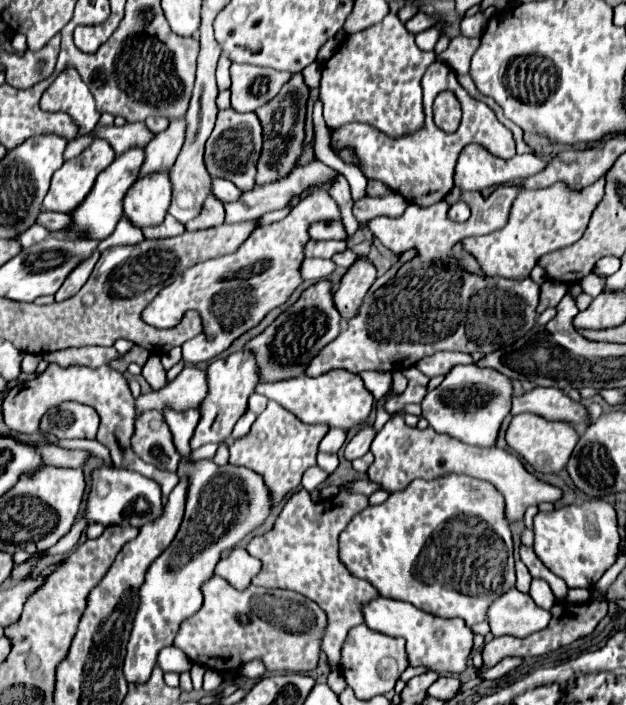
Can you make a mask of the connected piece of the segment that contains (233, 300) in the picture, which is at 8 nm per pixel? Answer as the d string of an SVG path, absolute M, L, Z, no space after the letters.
M314 188L306 198L300 200L300 204L280 222L272 222L266 226L258 226L242 244L236 252L228 254L228 256L220 256L214 260L206 260L200 264L194 264L192 268L184 270L170 286L164 288L164 292L160 292L150 304L148 308L142 310L142 320L154 328L174 328L180 318L184 316L186 310L198 310L202 314L204 320L204 330L202 334L198 334L196 338L188 340L182 346L182 358L188 364L198 364L204 360L212 360L218 354L222 354L238 336L242 336L246 330L254 328L270 310L274 310L276 306L282 306L290 294L302 284L300 278L300 266L304 260L304 244L308 242L308 226L312 222L318 220L338 220L340 212L336 202L326 194L324 188Z

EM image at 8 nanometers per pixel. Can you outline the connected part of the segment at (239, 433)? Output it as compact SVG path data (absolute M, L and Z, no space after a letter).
M250 410L247 412L237 421L235 424L231 437L233 440L237 440L243 438L249 431L256 420L257 415Z

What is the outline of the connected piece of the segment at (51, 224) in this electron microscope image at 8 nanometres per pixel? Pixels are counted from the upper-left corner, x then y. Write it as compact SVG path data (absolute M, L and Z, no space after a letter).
M42 212L38 224L46 226L50 232L54 230L64 230L72 224L72 216L70 214L58 214L58 212Z

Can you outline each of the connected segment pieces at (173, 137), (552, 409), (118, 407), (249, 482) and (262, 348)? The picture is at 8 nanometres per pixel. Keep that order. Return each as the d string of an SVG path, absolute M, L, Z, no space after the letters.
M178 118L168 124L168 128L160 134L156 134L148 144L146 144L146 162L140 170L140 176L146 172L158 172L164 168L172 168L176 162L176 156L180 154L180 148L184 144L186 136L186 120Z
M534 388L524 392L522 396L512 396L510 414L516 416L520 412L532 412L546 420L564 420L570 424L586 424L586 408L578 402L572 402L558 388Z
M50 364L42 374L38 374L36 378L28 380L28 382L22 382L20 386L16 386L14 390L10 390L6 394L6 398L2 402L4 422L14 432L34 434L40 426L40 420L42 420L44 412L48 412L48 408L54 408L62 402L88 404L98 412L102 422L100 422L100 430L96 434L96 440L110 450L110 458L112 458L114 466L134 470L134 472L142 474L144 478L154 480L160 486L164 498L172 492L172 488L178 484L178 474L160 470L152 464L146 464L144 460L140 460L134 454L134 450L130 446L130 438L134 434L134 418L136 418L134 398L130 394L126 378L120 372L112 370L110 366L100 366L100 368L70 366L70 368L62 368L58 364Z
M166 408L164 418L174 436L174 446L182 454L178 474L188 476L190 486L182 526L172 544L150 564L146 580L140 588L140 604L130 632L128 652L124 658L124 678L128 684L148 682L156 666L158 652L170 646L180 630L180 624L200 610L200 586L214 574L214 566L218 564L220 554L224 550L234 548L246 534L264 524L270 514L268 488L264 488L264 480L260 480L260 476L256 476L256 472L252 472L250 468L232 468L230 464L216 468L216 464L212 464L210 460L194 464L188 462L188 442L196 428L194 422L200 420L198 408L184 412Z
M320 280L308 286L300 298L286 308L262 334L252 338L246 348L256 352L256 360L260 364L262 380L284 380L292 376L300 376L312 356L324 348L324 344L332 342L342 330L342 316L334 306L332 284L330 280Z

